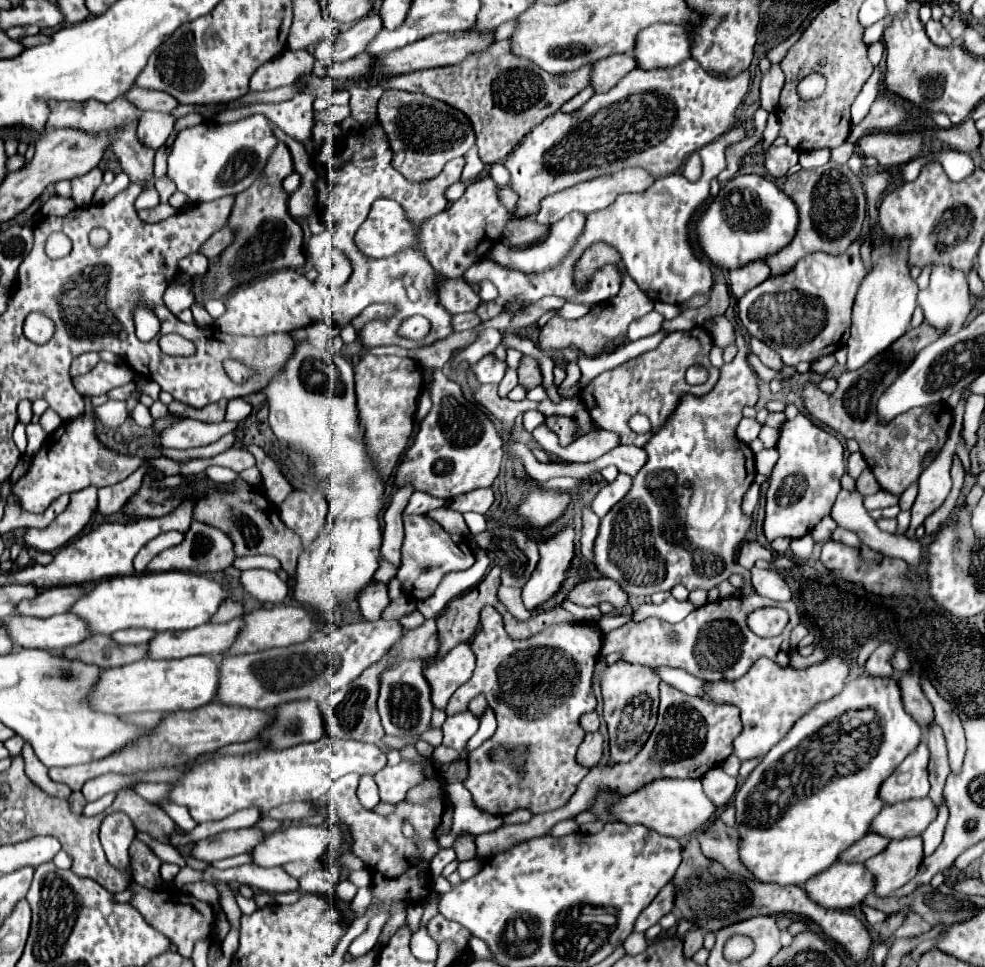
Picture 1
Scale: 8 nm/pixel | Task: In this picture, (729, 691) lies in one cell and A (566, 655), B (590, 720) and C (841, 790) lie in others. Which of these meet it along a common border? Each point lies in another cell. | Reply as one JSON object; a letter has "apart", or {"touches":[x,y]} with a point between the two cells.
{"A":"apart","B":"apart","C":{"touches":[805,714]}}

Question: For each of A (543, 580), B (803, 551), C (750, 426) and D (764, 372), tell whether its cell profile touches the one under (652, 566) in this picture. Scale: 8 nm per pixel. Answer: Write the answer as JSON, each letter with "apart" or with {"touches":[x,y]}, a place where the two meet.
{"A":"apart","B":"apart","C":{"touches":[736,433]},"D":{"touches":[752,366]}}

